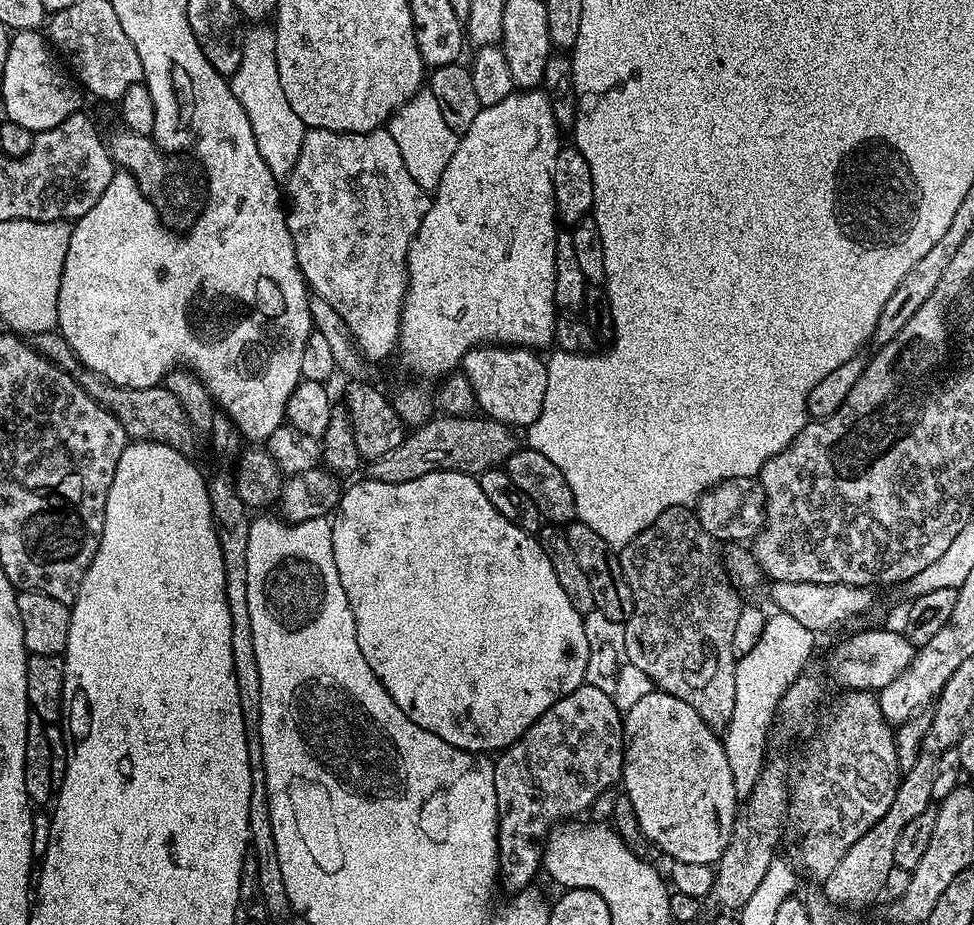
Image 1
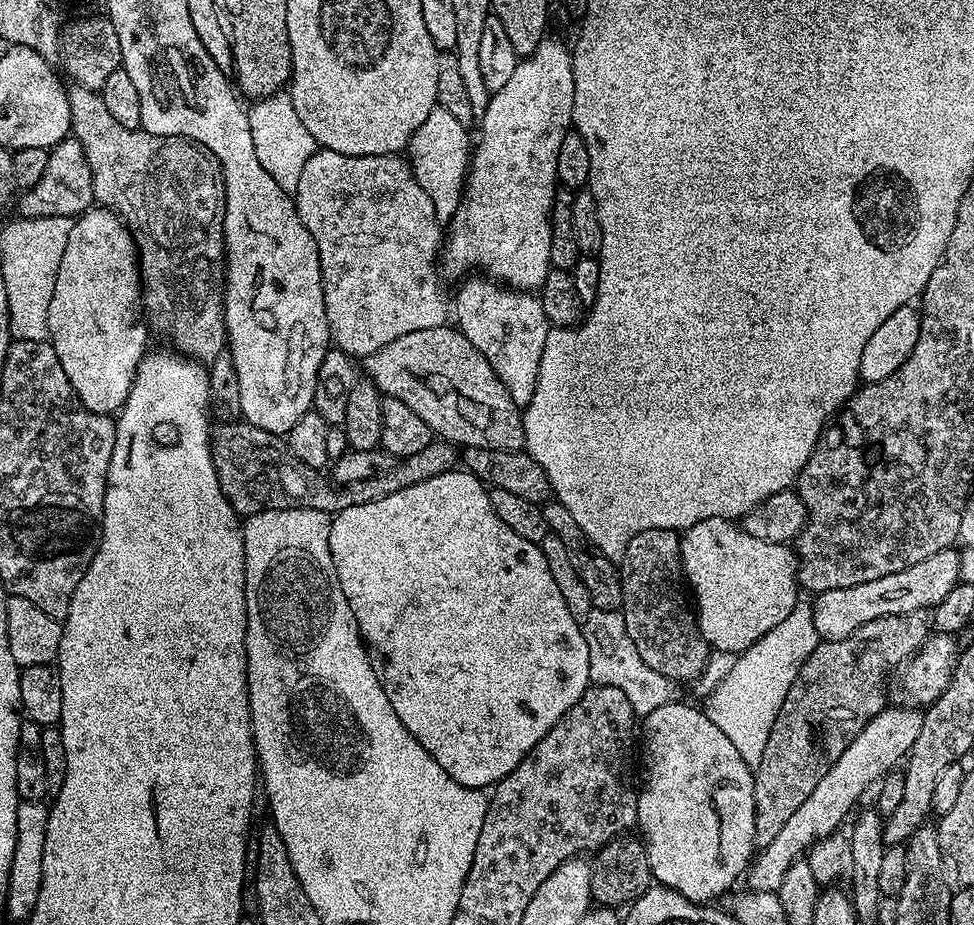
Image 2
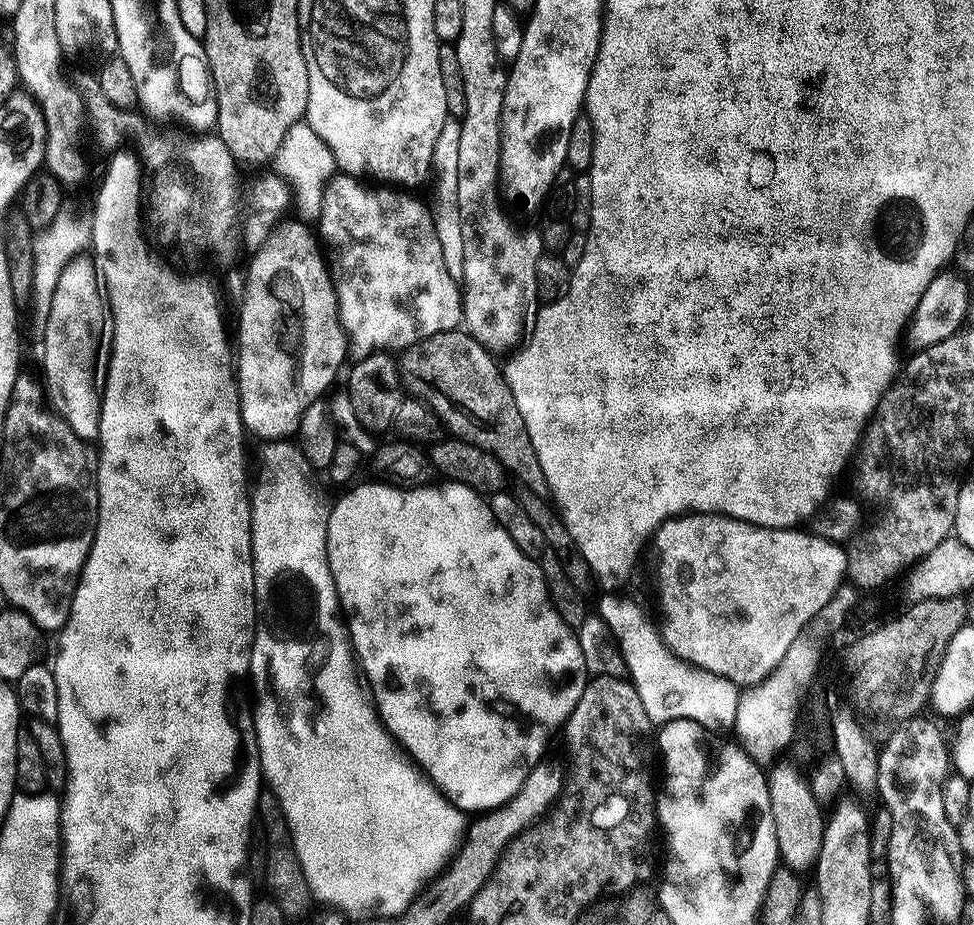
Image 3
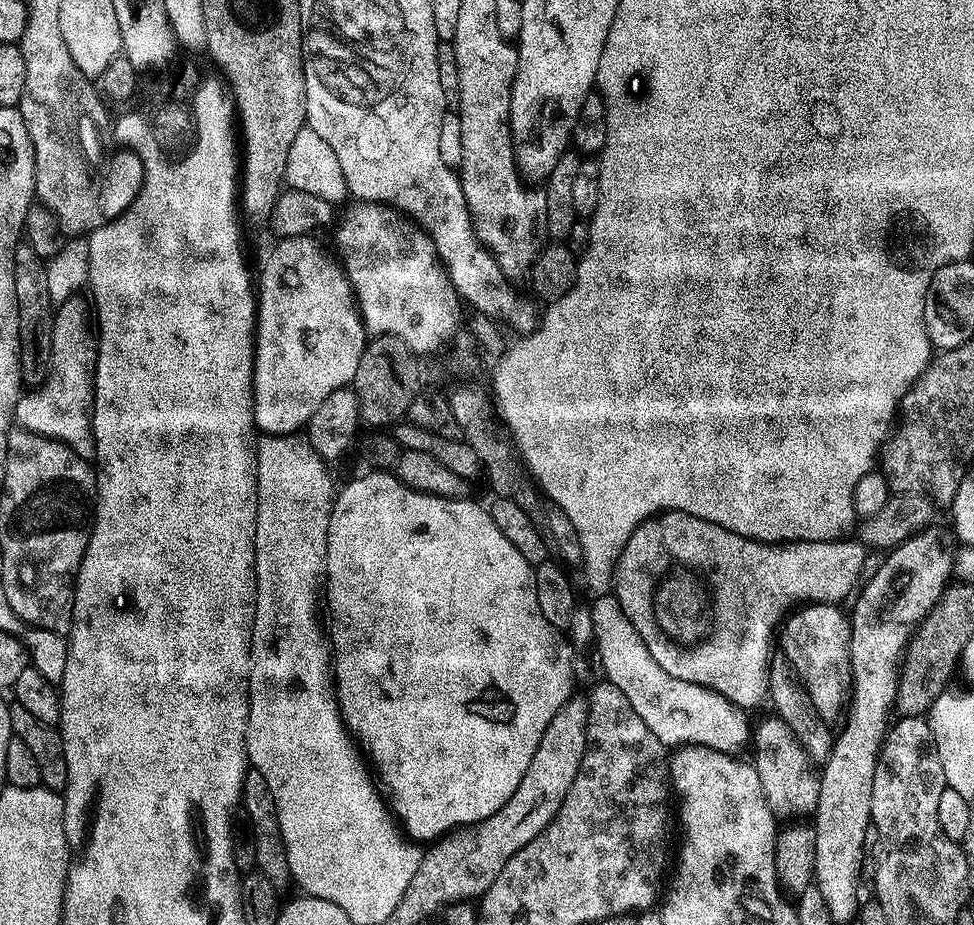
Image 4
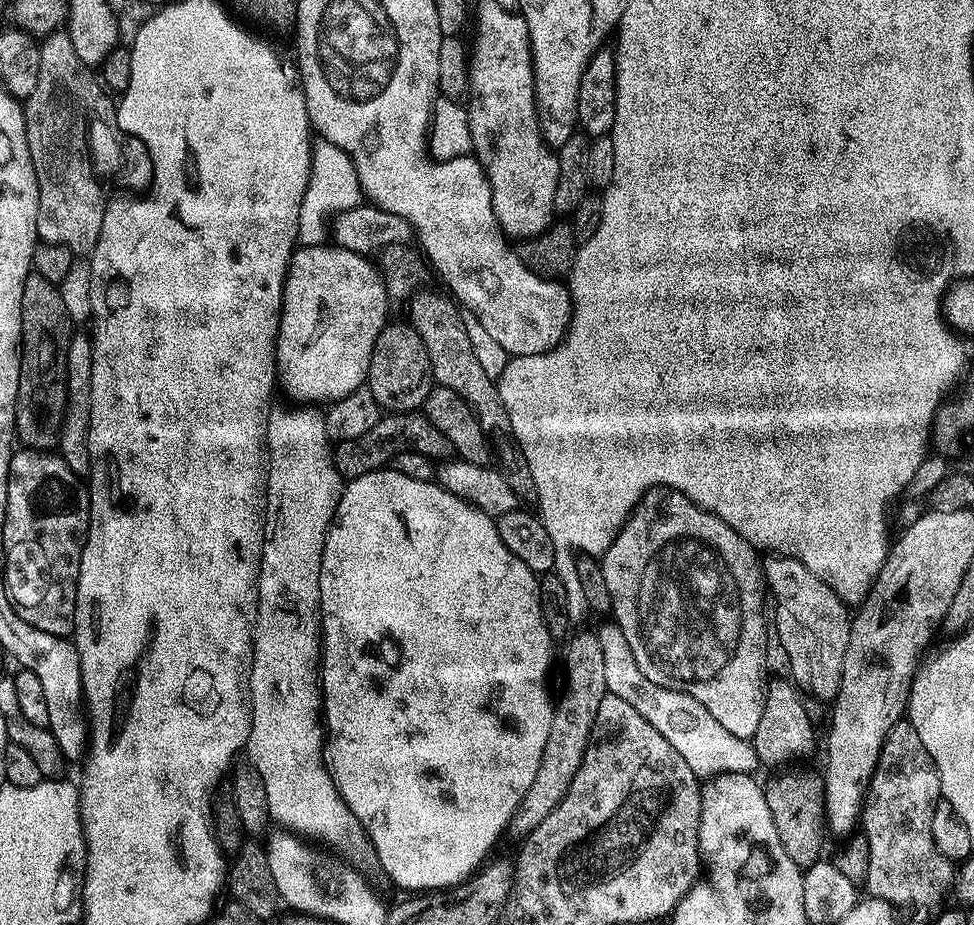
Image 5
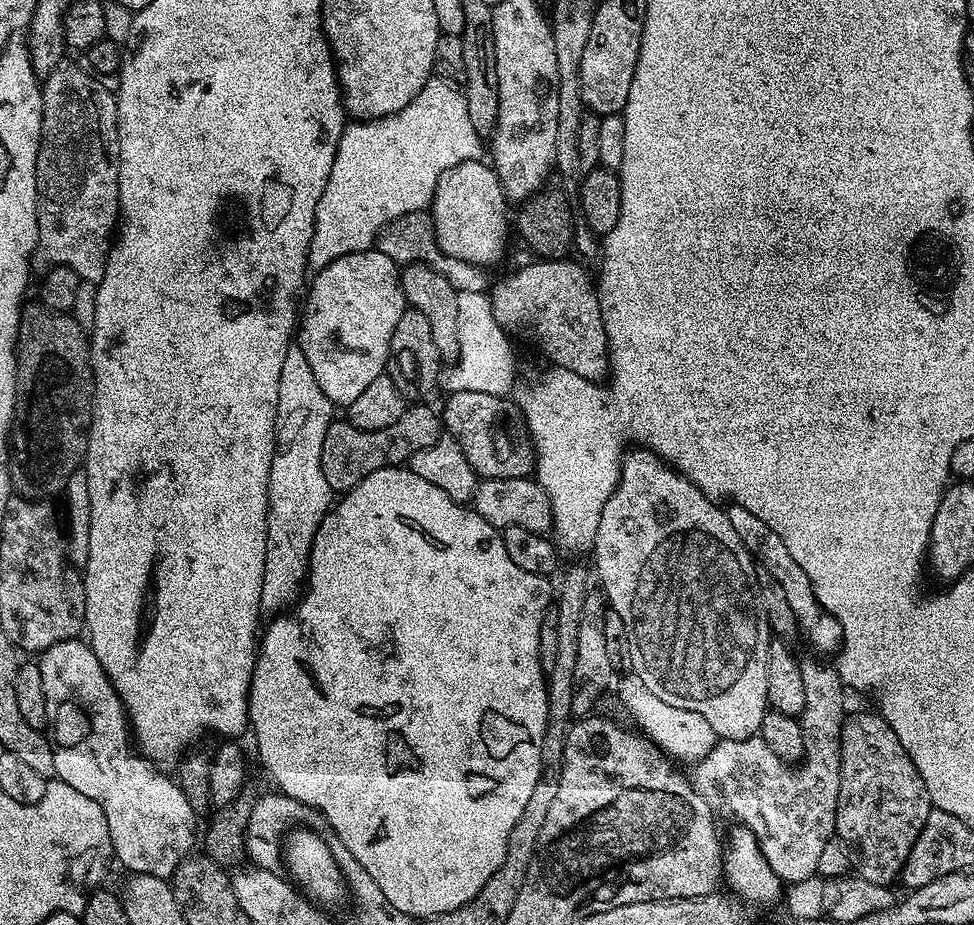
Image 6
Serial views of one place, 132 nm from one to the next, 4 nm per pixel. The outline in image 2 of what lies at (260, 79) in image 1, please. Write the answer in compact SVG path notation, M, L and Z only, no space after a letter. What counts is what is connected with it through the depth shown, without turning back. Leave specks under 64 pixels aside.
M272 94L251 107L247 109L247 114L258 162L262 162L266 174L270 174L270 178L274 178L282 190L295 193L298 180L302 178L302 168L318 151L316 139L310 130L306 130L306 126L302 126L302 118L298 118L298 110L294 110L291 95Z

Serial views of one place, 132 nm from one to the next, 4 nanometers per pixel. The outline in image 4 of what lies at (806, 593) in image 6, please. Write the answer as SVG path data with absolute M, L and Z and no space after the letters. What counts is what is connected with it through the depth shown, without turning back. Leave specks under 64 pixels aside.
M805 603L797 612L789 611L782 627L778 632L778 644L789 659L800 683L804 685L810 702L814 704L815 710L822 719L829 722L836 722L841 719L842 709L850 696L852 686L852 667L850 666L850 634L852 633L851 623L846 619L846 612L843 607L834 604Z

